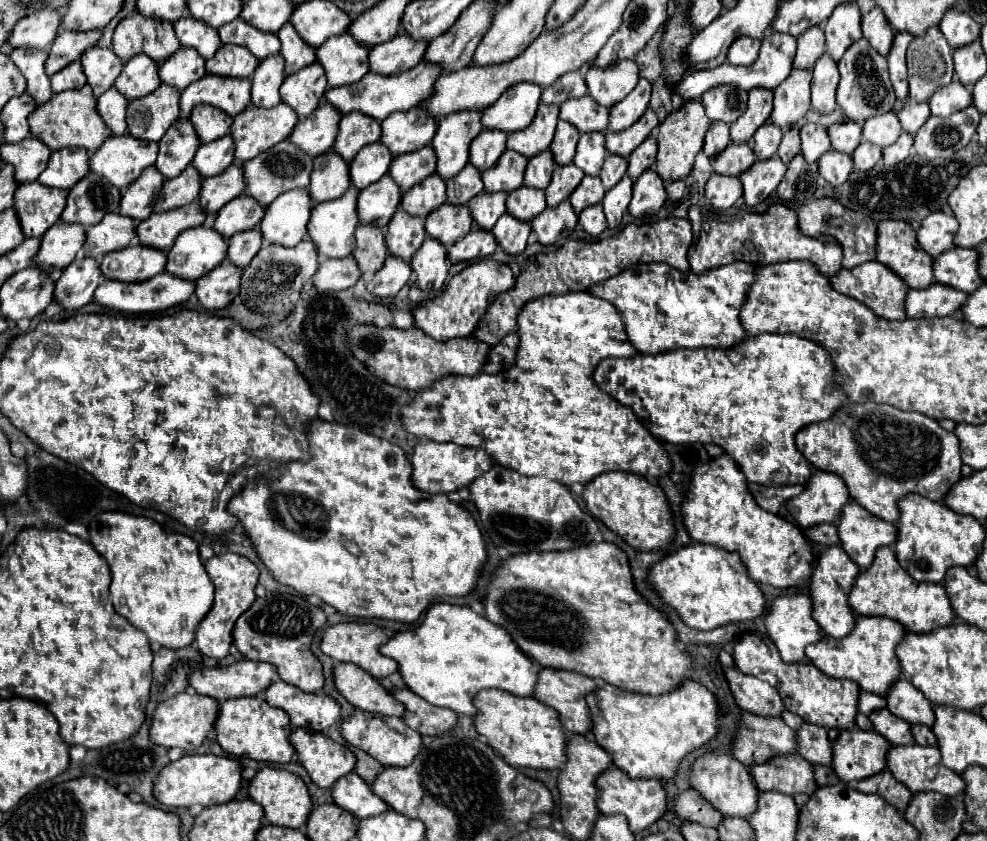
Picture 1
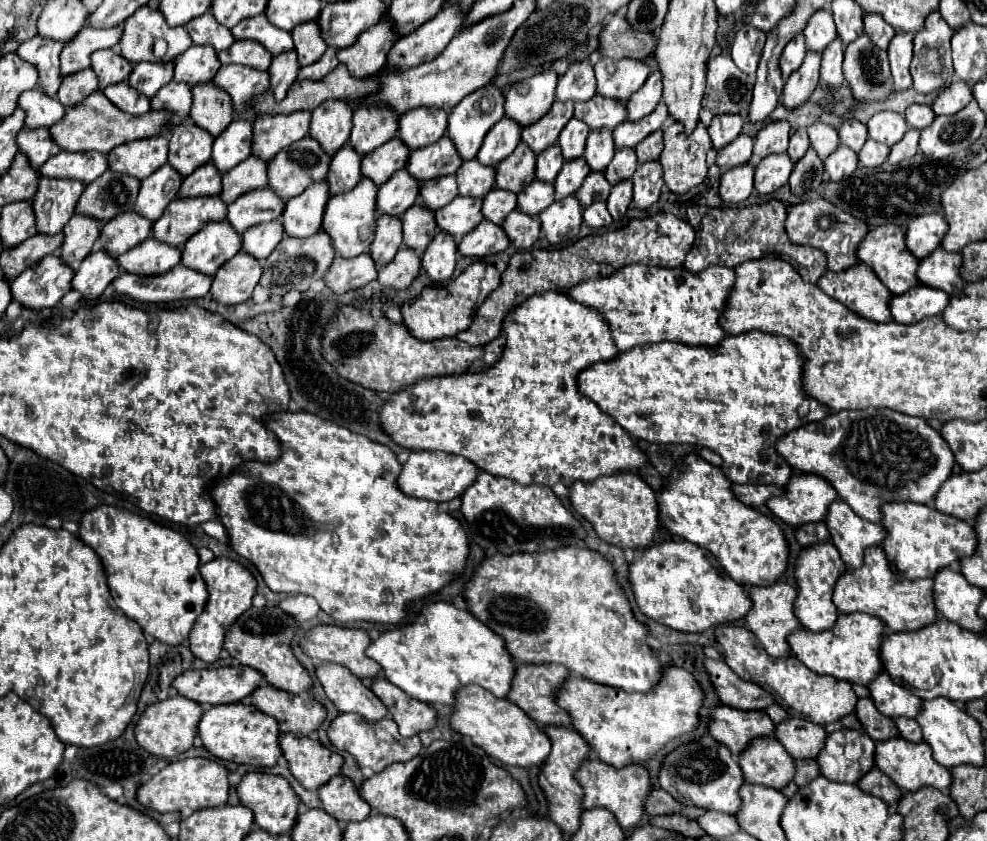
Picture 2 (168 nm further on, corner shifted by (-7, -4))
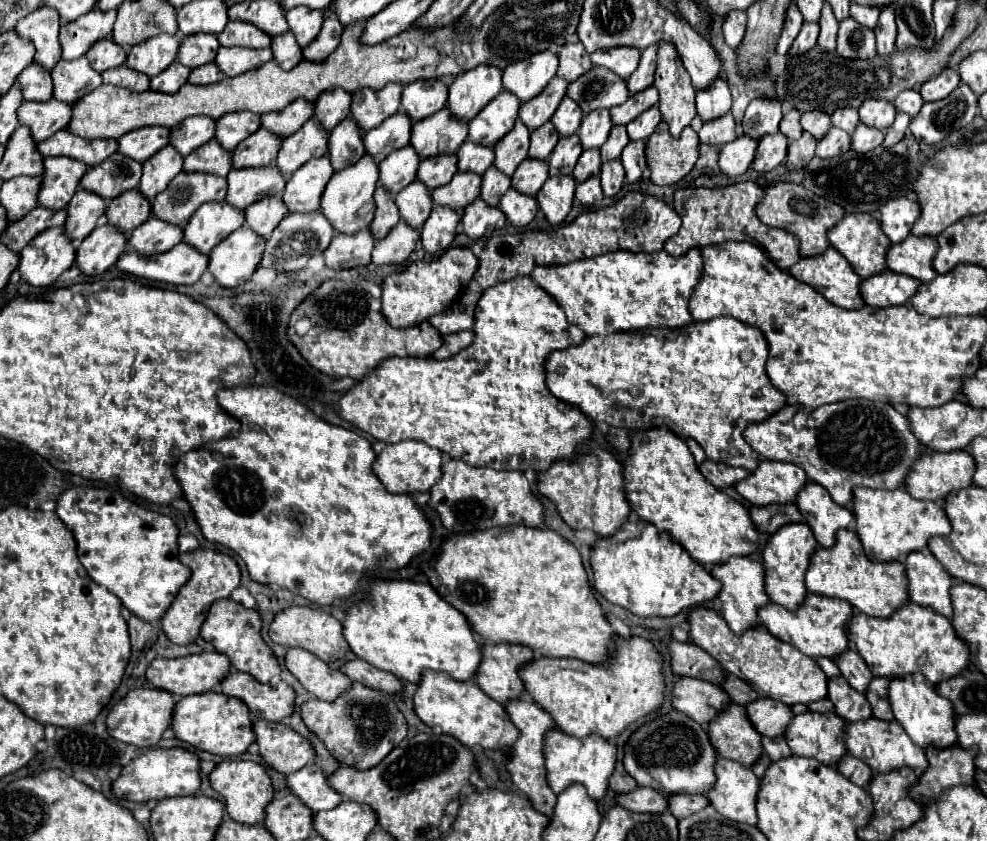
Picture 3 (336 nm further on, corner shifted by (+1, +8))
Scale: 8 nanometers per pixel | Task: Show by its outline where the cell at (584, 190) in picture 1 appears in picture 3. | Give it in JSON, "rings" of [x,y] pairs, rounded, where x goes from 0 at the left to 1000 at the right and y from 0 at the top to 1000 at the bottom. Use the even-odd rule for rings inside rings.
{"rings":[[[598,176],[592,178],[590,185],[586,188],[586,195],[582,200],[582,212],[584,216],[592,216],[598,209],[608,207],[608,176]]]}

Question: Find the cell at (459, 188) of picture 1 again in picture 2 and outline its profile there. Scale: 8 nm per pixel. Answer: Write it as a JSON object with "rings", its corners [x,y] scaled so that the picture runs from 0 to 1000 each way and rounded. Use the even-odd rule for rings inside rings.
{"rings":[[[480,188],[476,195],[468,195],[464,200],[462,214],[466,233],[490,235],[501,224],[501,200],[492,200]]]}

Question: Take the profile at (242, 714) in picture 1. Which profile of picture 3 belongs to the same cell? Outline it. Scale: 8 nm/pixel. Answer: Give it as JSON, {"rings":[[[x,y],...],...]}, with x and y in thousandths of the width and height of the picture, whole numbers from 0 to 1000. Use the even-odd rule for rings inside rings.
{"rings":[[[207,823],[197,828],[186,828],[178,835],[174,861],[178,878],[213,897],[221,899],[241,899],[247,897],[249,889],[257,882],[253,847],[245,837],[245,832],[237,832],[233,828],[225,828],[223,823]]]}

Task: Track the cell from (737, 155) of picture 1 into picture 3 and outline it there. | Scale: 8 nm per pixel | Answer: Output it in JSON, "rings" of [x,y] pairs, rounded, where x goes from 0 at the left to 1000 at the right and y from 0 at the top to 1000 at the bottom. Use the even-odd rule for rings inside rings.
{"rings":[[[734,136],[729,140],[723,140],[719,145],[713,145],[713,150],[707,157],[709,169],[713,171],[738,171],[740,166],[746,166],[746,147],[742,136]]]}

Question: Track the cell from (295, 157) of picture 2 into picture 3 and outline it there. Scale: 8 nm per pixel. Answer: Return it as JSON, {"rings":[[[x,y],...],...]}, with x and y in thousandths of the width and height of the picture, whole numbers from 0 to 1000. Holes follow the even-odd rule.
{"rings":[[[314,140],[302,157],[288,164],[280,188],[280,197],[292,212],[312,190],[326,188],[330,183],[332,183],[332,157],[320,140]]]}

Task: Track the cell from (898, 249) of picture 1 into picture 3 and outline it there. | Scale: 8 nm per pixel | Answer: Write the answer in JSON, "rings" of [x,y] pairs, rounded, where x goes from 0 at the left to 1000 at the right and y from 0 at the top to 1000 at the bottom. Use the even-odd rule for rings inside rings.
{"rings":[[[857,254],[845,271],[839,273],[841,293],[847,295],[865,319],[865,323],[871,331],[886,328],[894,321],[898,321],[898,295],[902,293],[902,285],[894,281],[894,273],[890,271],[890,262],[881,254]]]}

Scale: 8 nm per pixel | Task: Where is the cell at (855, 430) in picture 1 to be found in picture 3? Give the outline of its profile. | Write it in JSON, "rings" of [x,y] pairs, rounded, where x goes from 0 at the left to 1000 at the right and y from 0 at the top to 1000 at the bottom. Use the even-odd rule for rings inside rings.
{"rings":[[[867,473],[837,480],[821,492],[815,509],[806,511],[802,495],[809,488],[809,480],[796,480],[774,502],[758,504],[752,518],[772,545],[811,554],[817,566],[835,578],[841,585],[841,592],[851,602],[861,599],[865,578],[896,583],[914,580],[924,547],[932,542],[932,526],[922,514],[920,499],[898,478]]]}

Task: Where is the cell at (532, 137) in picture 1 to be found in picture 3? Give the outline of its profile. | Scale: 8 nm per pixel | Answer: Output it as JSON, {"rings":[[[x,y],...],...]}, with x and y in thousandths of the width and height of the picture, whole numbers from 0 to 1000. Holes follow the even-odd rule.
{"rings":[[[563,90],[561,95],[557,95],[557,100],[551,105],[551,109],[547,114],[543,114],[541,119],[531,121],[527,126],[525,140],[533,147],[533,152],[537,157],[559,140],[559,136],[563,133],[565,124],[573,114],[573,102],[575,102],[575,98],[569,95],[567,90]]]}

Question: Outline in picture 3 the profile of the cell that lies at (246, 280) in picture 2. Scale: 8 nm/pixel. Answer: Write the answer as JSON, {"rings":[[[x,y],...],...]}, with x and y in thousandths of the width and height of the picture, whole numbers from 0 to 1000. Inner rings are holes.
{"rings":[[[245,269],[211,302],[211,321],[227,342],[239,342],[257,326],[265,309],[267,293],[267,281],[255,276],[251,269]]]}

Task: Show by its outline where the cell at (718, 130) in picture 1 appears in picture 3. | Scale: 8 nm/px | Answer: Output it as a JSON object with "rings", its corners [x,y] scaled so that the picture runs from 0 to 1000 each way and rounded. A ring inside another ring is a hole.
{"rings":[[[723,95],[717,105],[705,109],[705,131],[713,145],[734,138],[740,131],[740,126],[742,114],[736,95]]]}

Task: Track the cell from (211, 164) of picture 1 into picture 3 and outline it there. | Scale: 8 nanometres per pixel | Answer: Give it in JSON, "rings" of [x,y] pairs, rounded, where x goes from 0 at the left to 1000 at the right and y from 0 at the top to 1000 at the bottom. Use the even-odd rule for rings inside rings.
{"rings":[[[237,133],[219,143],[219,166],[229,178],[237,178],[245,166],[263,152],[263,138],[255,133]]]}

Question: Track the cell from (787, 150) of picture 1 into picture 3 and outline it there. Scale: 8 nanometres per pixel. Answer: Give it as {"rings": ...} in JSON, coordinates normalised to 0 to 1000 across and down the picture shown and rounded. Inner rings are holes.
{"rings":[[[800,131],[794,136],[792,145],[790,145],[790,157],[798,164],[798,166],[806,166],[809,162],[813,162],[813,150],[811,150],[811,133],[809,131]]]}

